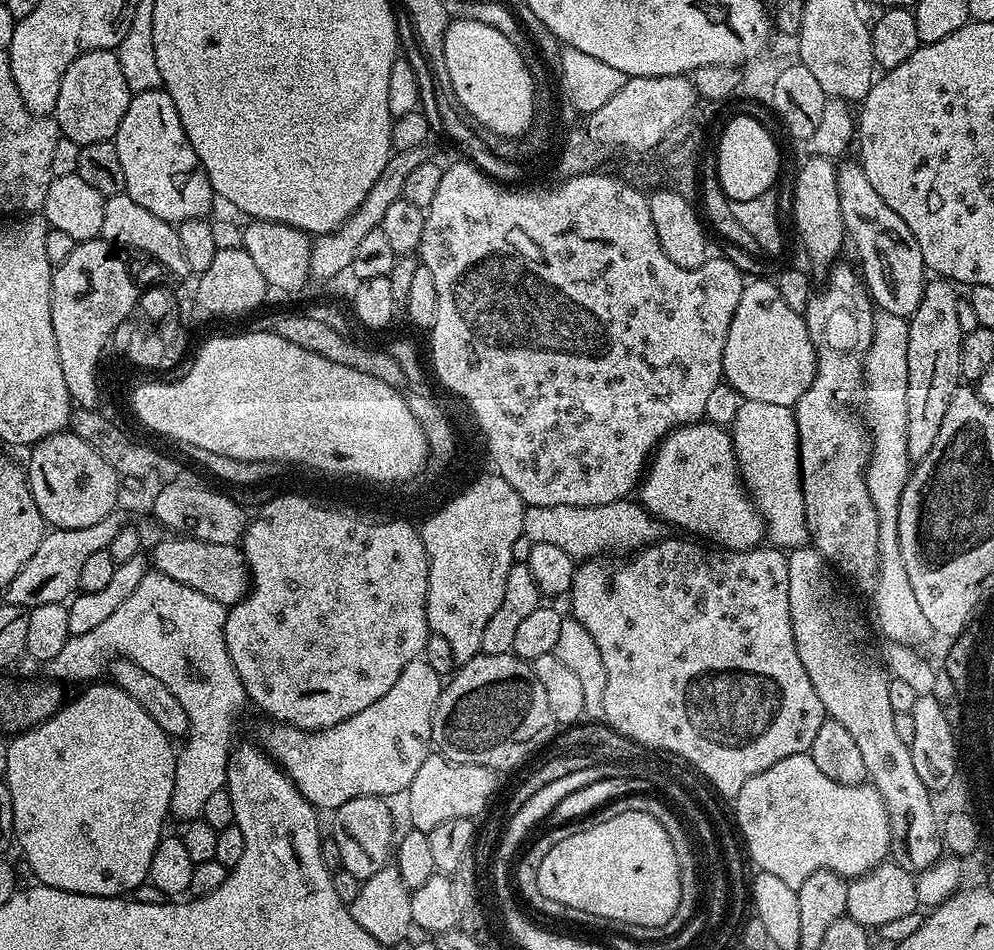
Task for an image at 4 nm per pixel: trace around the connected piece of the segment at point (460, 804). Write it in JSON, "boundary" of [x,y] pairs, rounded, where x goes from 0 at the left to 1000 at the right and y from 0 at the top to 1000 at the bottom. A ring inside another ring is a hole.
{"boundary":[[[433,794],[429,802],[425,802],[421,815],[416,815],[416,823],[412,823],[408,835],[413,871],[432,876],[452,861],[482,860],[499,829],[499,817],[500,814],[489,806],[457,802],[442,794]]]}

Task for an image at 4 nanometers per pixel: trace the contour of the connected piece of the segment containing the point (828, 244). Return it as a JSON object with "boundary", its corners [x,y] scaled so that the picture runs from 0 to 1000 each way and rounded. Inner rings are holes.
{"boundary":[[[817,164],[801,181],[797,194],[796,231],[801,231],[801,244],[809,256],[809,265],[821,282],[832,284],[842,277],[845,260],[851,257],[847,217],[843,217],[842,174],[829,164]]]}

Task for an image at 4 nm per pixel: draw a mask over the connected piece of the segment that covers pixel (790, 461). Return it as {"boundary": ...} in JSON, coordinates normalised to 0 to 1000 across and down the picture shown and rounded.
{"boundary":[[[748,421],[745,426],[734,449],[745,502],[769,544],[776,572],[789,579],[808,577],[815,565],[809,544],[809,516],[805,511],[805,461],[800,433],[779,427],[779,423]]]}

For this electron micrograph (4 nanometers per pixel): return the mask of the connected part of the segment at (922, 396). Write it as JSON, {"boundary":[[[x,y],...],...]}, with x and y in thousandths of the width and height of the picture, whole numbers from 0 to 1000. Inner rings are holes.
{"boundary":[[[938,293],[930,300],[930,308],[921,331],[913,337],[911,364],[911,469],[914,485],[925,486],[936,478],[940,461],[948,453],[948,439],[956,427],[963,408],[967,407],[966,361],[970,352],[964,345],[964,303],[959,296]]]}

